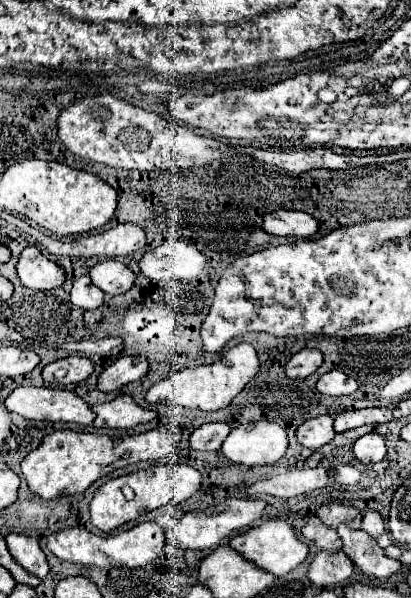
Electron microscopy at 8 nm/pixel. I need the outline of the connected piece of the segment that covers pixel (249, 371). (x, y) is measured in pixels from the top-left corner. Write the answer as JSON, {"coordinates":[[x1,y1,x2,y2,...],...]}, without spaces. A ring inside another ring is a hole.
{"coordinates":[[239,343,233,349,229,349,219,361,211,365,201,365,201,367,189,367,183,371,173,373,171,377,155,383,149,391,145,401,149,405,155,405,159,401,171,401,181,407,189,409,201,409,201,411,217,411,227,407,235,395,257,375,259,371,259,359,249,343]]}

